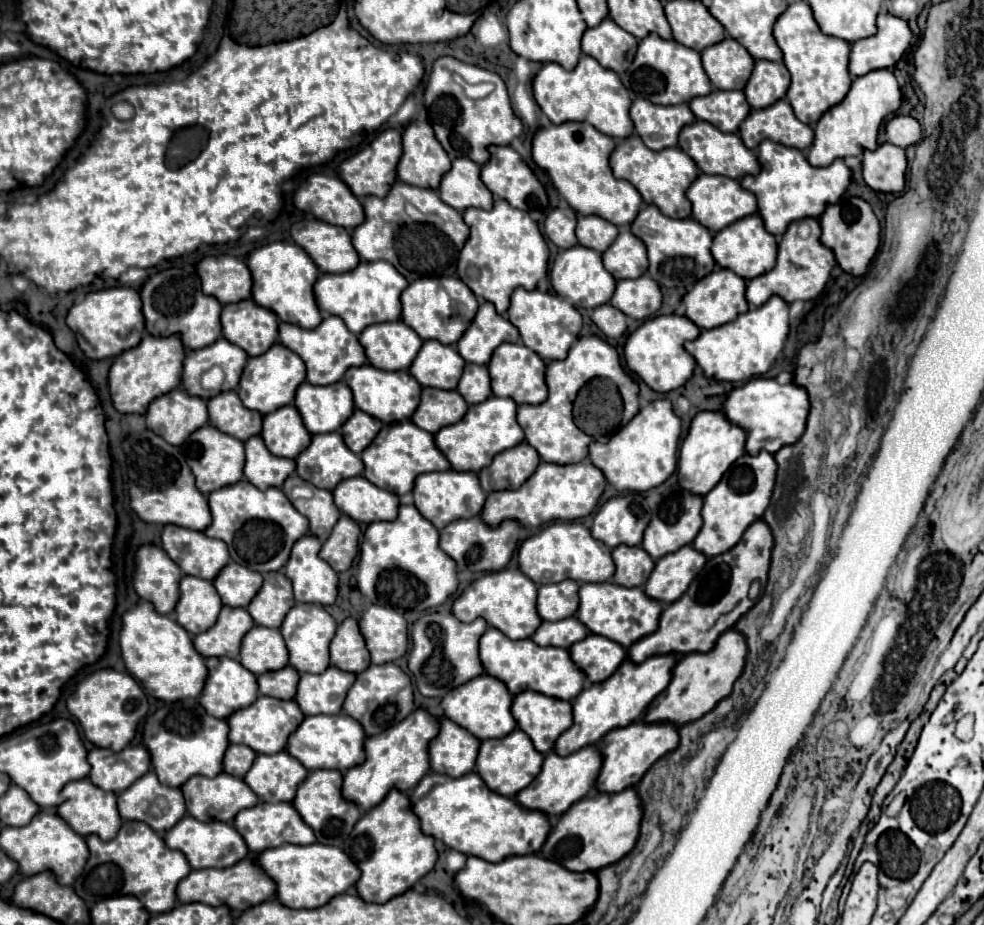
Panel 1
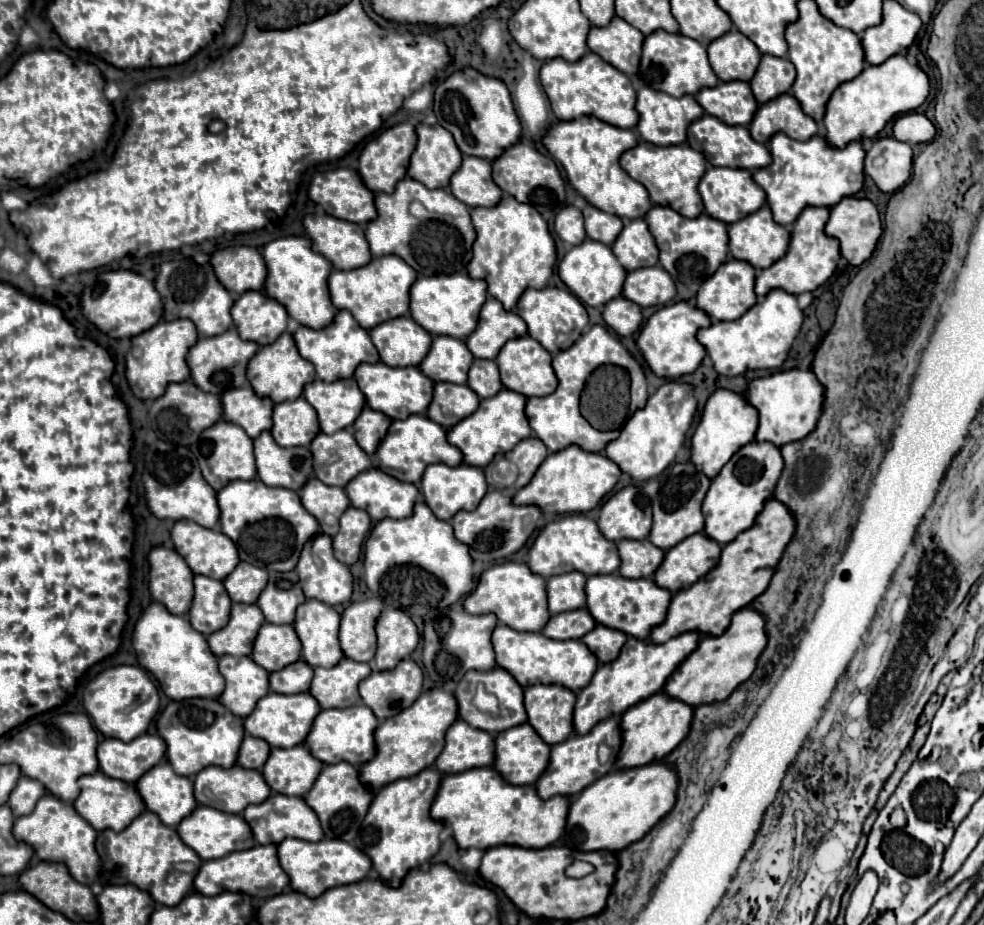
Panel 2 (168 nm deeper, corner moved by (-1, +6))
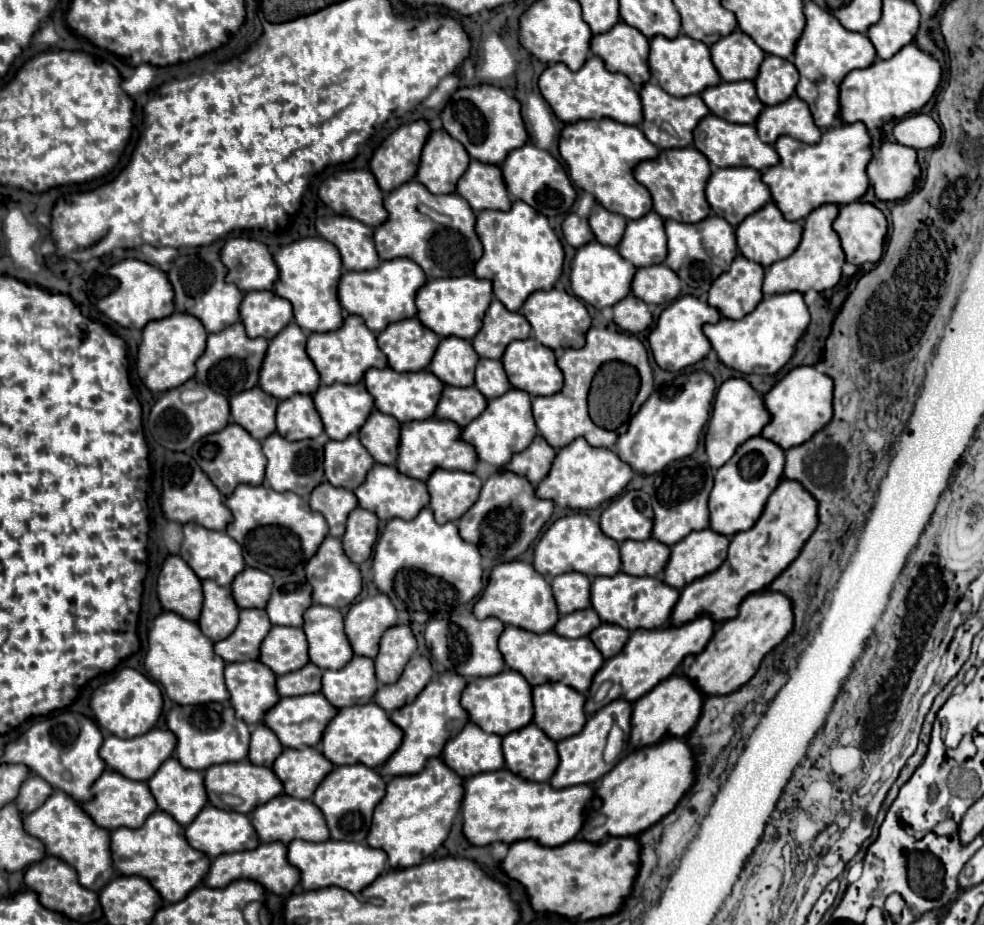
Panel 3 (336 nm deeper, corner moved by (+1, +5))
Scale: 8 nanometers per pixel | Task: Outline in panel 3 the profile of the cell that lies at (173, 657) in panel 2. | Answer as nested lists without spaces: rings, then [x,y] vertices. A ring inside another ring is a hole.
[[[160,613],[148,631],[148,653],[144,659],[146,673],[164,687],[166,695],[178,705],[198,705],[210,701],[228,701],[230,693],[224,685],[224,661],[214,655],[214,643],[200,633],[194,621],[178,613]]]

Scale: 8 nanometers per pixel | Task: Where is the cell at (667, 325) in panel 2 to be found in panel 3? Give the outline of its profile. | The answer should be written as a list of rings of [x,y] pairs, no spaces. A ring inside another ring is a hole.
[[[692,295],[678,297],[670,307],[666,307],[660,313],[660,317],[656,319],[656,323],[654,323],[654,327],[648,335],[648,343],[650,343],[656,365],[664,371],[676,373],[676,371],[682,371],[682,369],[702,361],[710,351],[710,341],[704,337],[702,325],[704,323],[714,323],[718,319],[720,319],[718,309],[710,307],[708,303],[698,301]]]

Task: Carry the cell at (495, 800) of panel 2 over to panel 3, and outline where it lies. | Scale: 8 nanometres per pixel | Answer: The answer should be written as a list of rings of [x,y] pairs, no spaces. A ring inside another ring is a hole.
[[[508,769],[472,775],[464,779],[462,785],[462,831],[472,845],[490,845],[494,841],[516,843],[520,839],[532,839],[544,847],[558,847],[576,837],[584,823],[584,809],[600,807],[600,801],[594,797],[594,789],[590,785],[552,789],[550,783],[524,781]]]

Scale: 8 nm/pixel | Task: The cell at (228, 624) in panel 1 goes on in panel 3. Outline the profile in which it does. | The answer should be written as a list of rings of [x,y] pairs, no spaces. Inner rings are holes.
[[[240,609],[238,627],[230,637],[214,643],[214,651],[226,663],[258,659],[260,643],[270,631],[270,627],[272,623],[268,621],[264,609]]]

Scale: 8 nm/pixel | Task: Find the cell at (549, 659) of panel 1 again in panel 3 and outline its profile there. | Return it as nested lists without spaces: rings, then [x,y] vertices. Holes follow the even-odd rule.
[[[506,625],[500,639],[498,639],[498,649],[504,657],[504,663],[518,671],[532,687],[550,683],[550,681],[562,681],[570,685],[576,691],[588,691],[594,673],[602,667],[604,657],[602,653],[588,641],[588,637],[580,637],[576,641],[568,641],[566,637],[560,637],[552,631],[548,633],[530,633],[512,625]]]

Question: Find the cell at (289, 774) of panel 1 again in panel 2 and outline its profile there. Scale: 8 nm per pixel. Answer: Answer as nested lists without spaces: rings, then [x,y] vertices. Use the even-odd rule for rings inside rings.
[[[306,744],[294,748],[272,748],[262,774],[272,792],[284,796],[306,796],[322,770],[322,762],[312,756]]]

